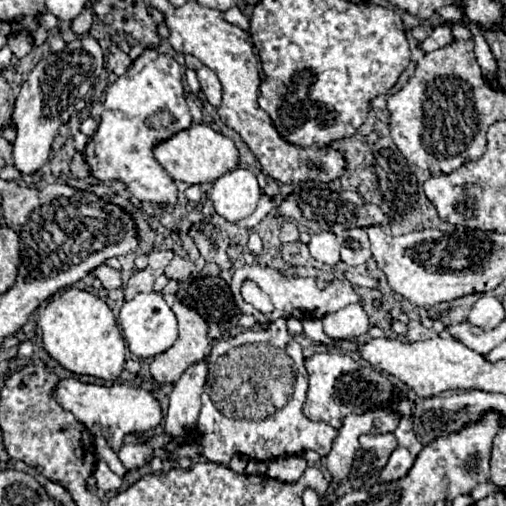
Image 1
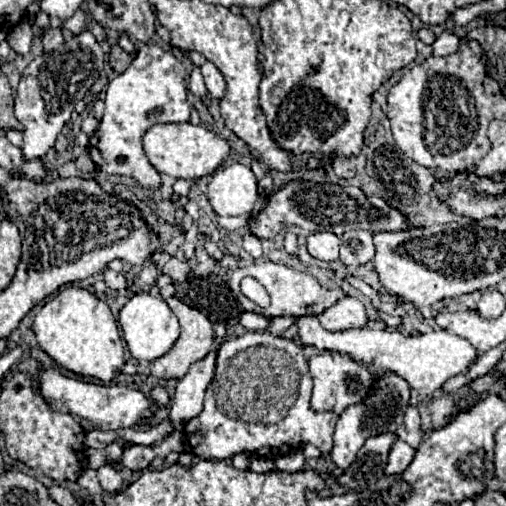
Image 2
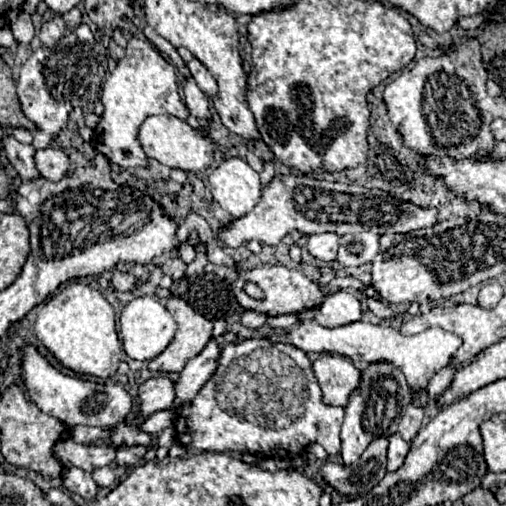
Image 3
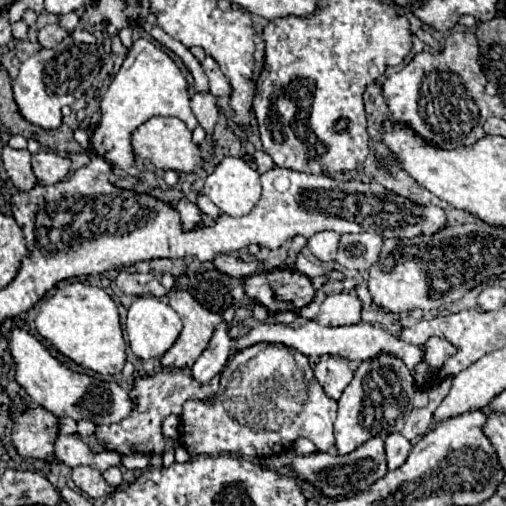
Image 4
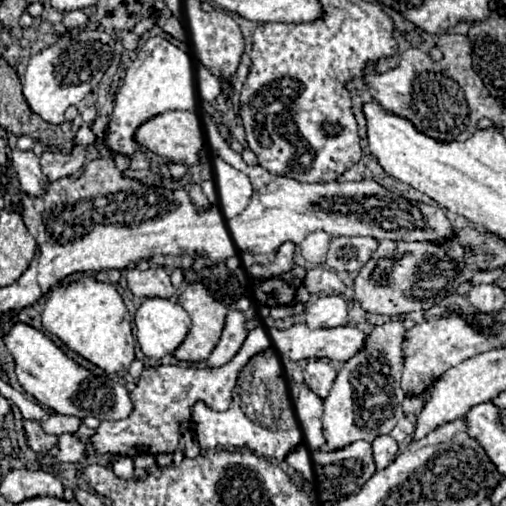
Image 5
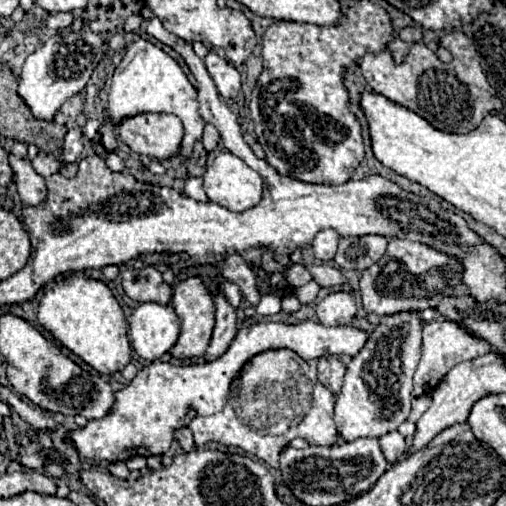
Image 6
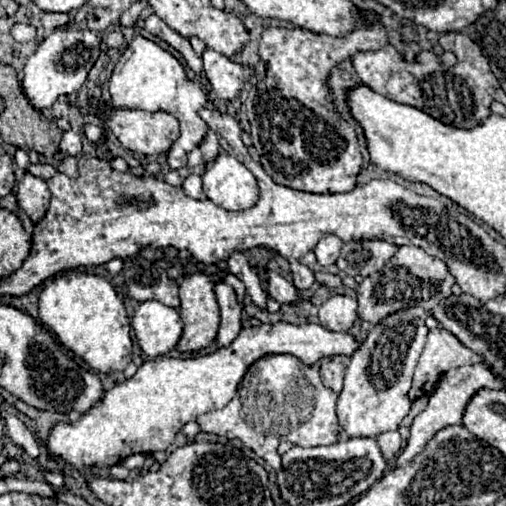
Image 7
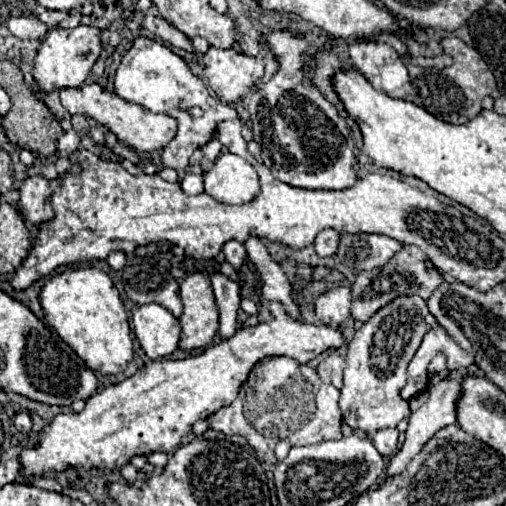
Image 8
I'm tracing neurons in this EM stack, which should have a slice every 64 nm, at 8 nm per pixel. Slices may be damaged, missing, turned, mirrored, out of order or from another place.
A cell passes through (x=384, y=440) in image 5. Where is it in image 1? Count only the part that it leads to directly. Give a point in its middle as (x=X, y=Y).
(x=400, y=462)

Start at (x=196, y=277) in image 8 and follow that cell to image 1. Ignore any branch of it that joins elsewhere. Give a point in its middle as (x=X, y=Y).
(x=193, y=345)

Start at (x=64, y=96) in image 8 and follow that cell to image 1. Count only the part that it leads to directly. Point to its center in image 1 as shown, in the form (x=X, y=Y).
(x=198, y=156)

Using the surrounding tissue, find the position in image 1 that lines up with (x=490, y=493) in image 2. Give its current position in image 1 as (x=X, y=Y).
(x=489, y=494)

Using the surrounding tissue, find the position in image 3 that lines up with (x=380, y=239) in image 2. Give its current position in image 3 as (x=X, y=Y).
(x=381, y=237)

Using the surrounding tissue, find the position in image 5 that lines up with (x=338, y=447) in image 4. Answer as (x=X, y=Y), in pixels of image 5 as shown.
(x=326, y=449)

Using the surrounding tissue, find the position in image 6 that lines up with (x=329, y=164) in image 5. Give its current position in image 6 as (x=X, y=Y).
(x=336, y=163)

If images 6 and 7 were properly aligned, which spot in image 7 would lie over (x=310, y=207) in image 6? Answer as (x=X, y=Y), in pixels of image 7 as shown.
(x=310, y=213)

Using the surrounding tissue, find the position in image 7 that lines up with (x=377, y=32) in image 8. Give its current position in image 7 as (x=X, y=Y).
(x=378, y=36)

